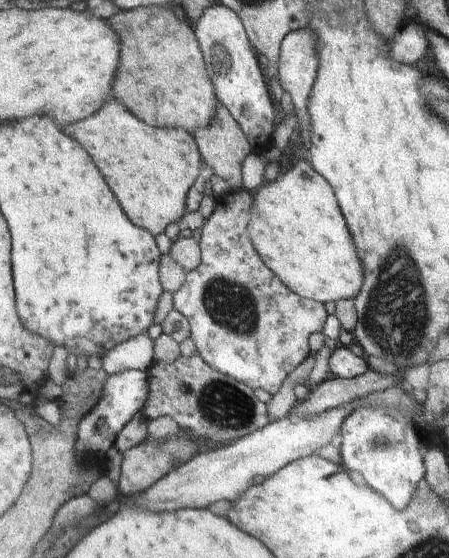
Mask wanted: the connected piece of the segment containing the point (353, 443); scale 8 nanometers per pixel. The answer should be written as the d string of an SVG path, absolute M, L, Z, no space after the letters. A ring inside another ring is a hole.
M359 407L343 423L340 451L343 467L361 473L366 484L389 499L393 507L405 510L416 496L419 480L424 484L425 474L421 455L417 452L417 428L411 426L410 418L381 407Z

